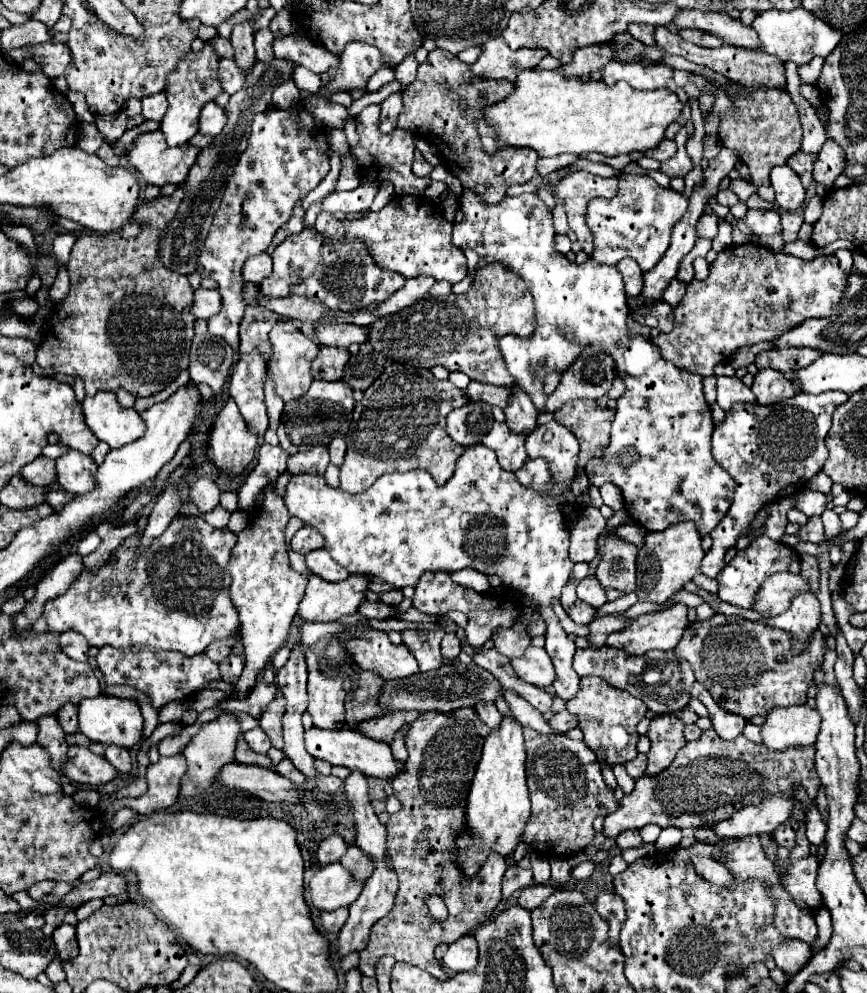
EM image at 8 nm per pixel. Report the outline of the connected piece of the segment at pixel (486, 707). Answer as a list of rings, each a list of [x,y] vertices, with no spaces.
[[[480,702],[480,704],[476,704],[476,712],[478,712],[480,720],[482,720],[488,728],[496,730],[496,728],[500,726],[502,714],[498,712],[498,708],[496,708],[494,704],[484,704],[484,702]]]

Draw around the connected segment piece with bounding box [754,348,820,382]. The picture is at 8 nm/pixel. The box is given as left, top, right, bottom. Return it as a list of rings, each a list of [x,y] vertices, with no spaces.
[[[772,348],[772,350],[758,354],[754,364],[758,368],[778,370],[784,376],[788,376],[788,380],[792,382],[792,372],[796,372],[796,368],[804,368],[804,366],[812,364],[812,360],[816,360],[816,356],[820,356],[820,354],[812,352],[812,348]]]

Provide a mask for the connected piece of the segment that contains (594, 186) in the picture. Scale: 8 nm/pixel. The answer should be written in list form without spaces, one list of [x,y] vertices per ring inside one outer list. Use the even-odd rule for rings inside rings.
[[[574,172],[558,184],[558,198],[564,202],[568,224],[576,232],[578,242],[588,256],[592,256],[592,234],[586,226],[586,206],[594,198],[616,196],[616,188],[616,178],[602,178],[588,172]]]

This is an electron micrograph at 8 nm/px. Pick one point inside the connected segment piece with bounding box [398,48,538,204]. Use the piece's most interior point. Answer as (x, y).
(443, 104)

